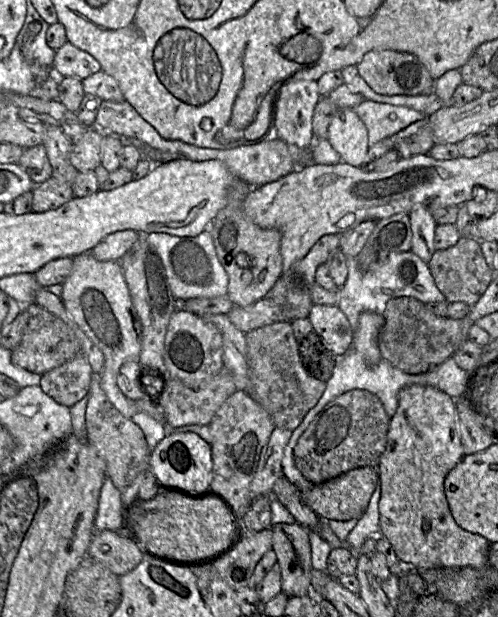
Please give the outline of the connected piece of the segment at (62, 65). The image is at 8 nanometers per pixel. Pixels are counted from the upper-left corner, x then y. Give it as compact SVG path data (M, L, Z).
M68 41L56 50L52 67L59 78L76 77L81 80L101 70L100 63L92 55Z

